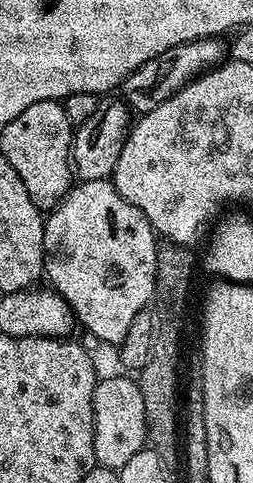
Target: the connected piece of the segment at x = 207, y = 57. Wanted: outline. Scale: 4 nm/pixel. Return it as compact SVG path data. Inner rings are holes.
M217 38L192 40L167 50L167 54L159 54L159 58L151 58L151 62L143 62L143 66L132 72L123 85L123 100L128 104L130 113L144 114L155 110L155 106L174 96L190 80L194 80L203 72L208 72L210 68L217 67L227 56L226 45L224 48L221 43L222 41Z

